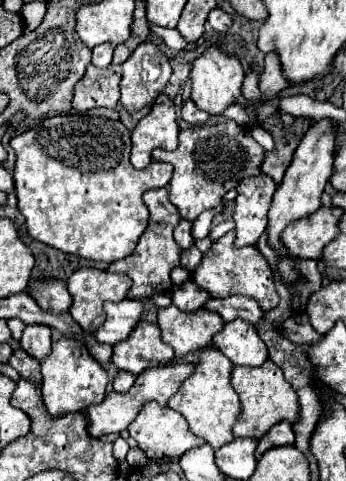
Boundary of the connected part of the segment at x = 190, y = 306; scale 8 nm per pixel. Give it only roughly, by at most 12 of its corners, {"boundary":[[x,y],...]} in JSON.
{"boundary":[[194,282],[172,292],[172,300],[184,312],[204,308],[212,296]]}

